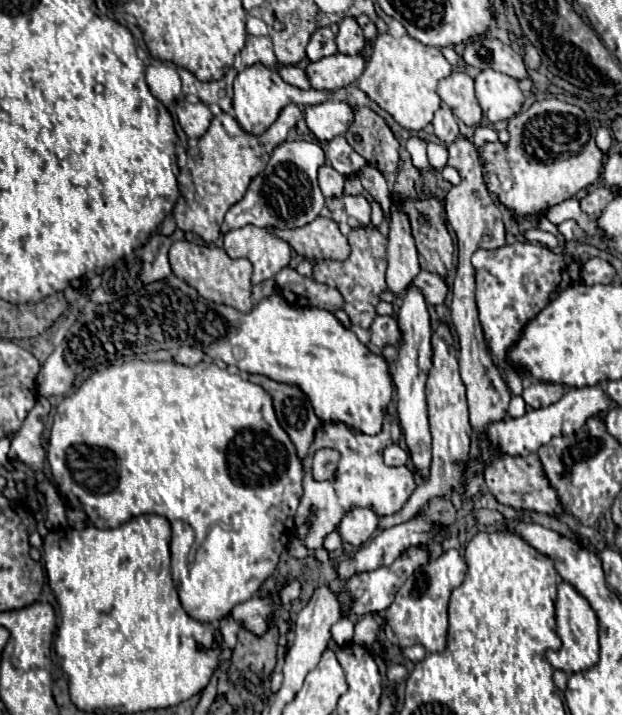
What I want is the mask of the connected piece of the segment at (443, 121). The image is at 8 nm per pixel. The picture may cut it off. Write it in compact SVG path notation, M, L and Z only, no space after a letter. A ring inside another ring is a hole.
M438 109L434 115L434 121L432 121L432 127L434 127L434 135L446 145L454 143L460 133L456 117L452 115L450 109Z

